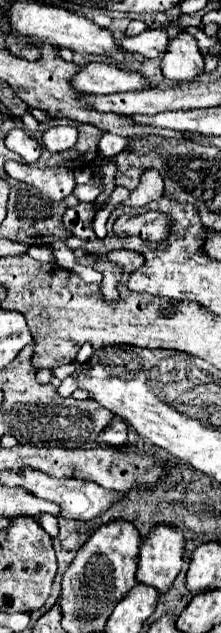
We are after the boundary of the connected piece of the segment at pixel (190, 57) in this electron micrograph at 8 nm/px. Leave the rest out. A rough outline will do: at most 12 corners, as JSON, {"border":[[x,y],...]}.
{"border":[[187,32],[171,38],[161,68],[169,80],[197,78],[203,54]]}

